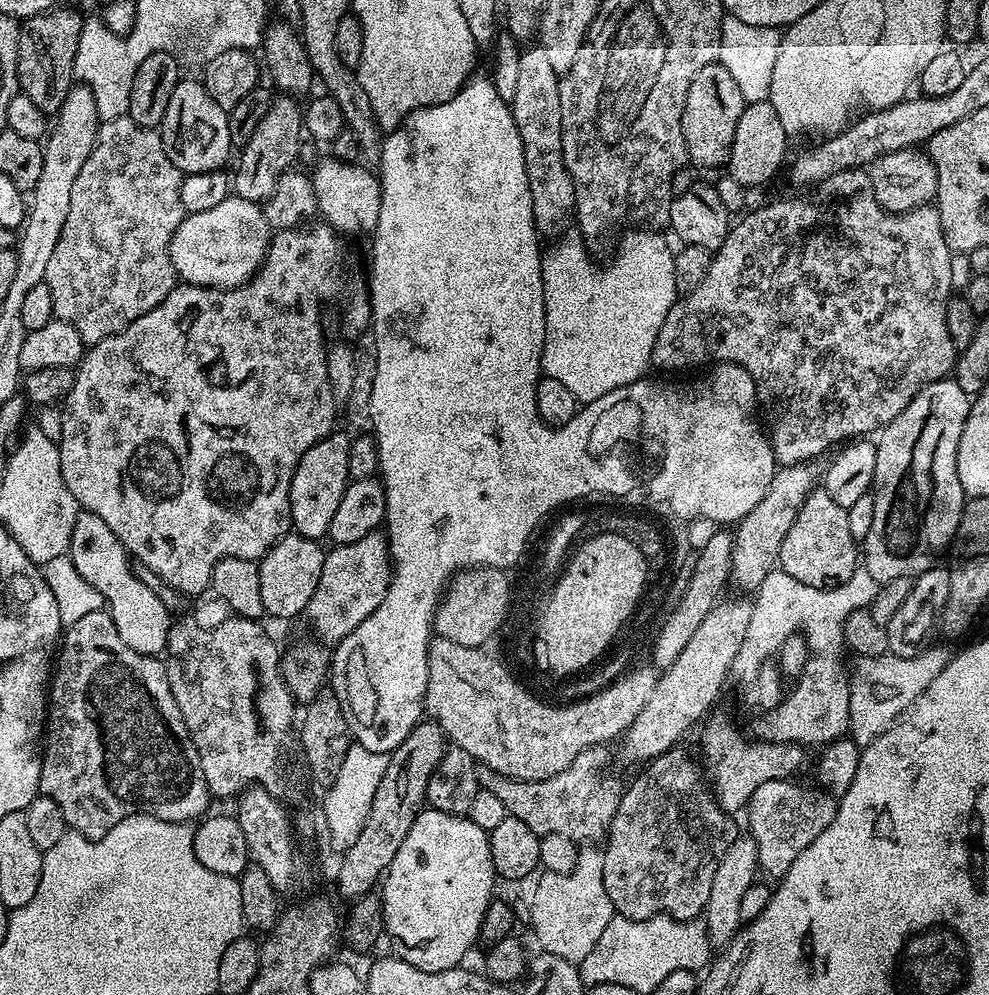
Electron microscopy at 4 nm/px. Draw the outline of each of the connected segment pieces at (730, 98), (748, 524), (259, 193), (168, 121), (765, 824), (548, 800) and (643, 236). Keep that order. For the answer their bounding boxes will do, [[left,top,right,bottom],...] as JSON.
[[682,62,744,172],[731,462,822,590],[234,94,306,202],[158,78,234,174],[746,779,837,878],[476,746,625,842],[540,230,678,402]]

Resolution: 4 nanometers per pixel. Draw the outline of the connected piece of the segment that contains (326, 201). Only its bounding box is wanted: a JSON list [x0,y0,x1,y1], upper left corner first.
[310,158,382,237]

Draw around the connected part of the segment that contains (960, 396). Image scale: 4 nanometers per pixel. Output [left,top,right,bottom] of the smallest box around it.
[862,378,973,585]

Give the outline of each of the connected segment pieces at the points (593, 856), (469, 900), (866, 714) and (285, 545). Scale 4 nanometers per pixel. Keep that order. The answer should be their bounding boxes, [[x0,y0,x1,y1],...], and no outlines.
[[530,846,616,964],[382,807,498,972],[848,646,950,746],[258,534,326,620]]

